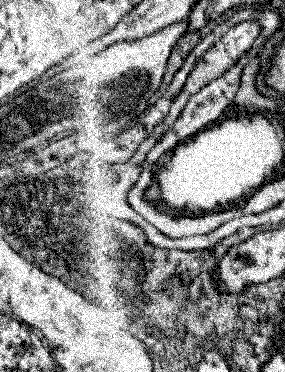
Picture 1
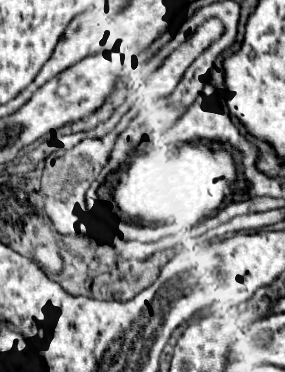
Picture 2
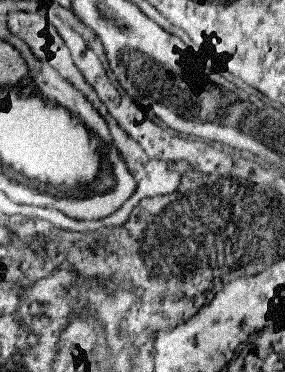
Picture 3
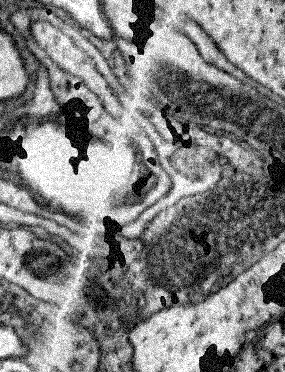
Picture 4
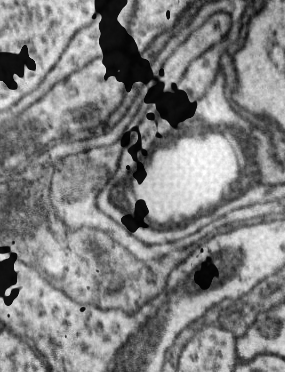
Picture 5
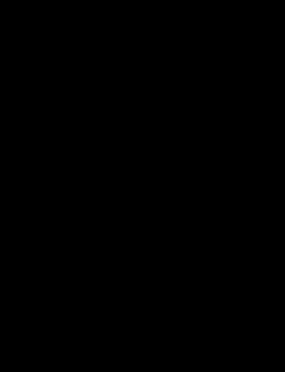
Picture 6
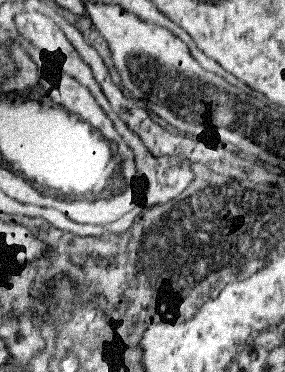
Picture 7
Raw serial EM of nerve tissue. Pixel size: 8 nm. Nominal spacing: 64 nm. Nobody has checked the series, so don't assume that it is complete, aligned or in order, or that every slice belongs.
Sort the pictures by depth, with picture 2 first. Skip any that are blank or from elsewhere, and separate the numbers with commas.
2, 5, 4, 1, 7, 3

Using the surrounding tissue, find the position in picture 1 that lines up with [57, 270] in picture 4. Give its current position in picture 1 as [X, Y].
[225, 270]

